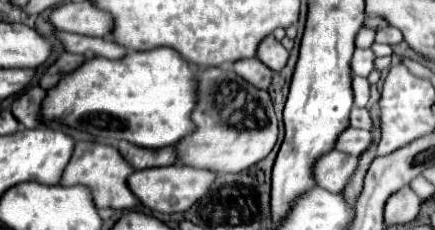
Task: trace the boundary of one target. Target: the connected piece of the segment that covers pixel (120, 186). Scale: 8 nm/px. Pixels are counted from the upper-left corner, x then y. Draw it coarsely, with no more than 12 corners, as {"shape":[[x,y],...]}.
{"shape":[[77,141],[63,185],[89,185],[99,209],[133,209],[135,169],[105,143]]}

